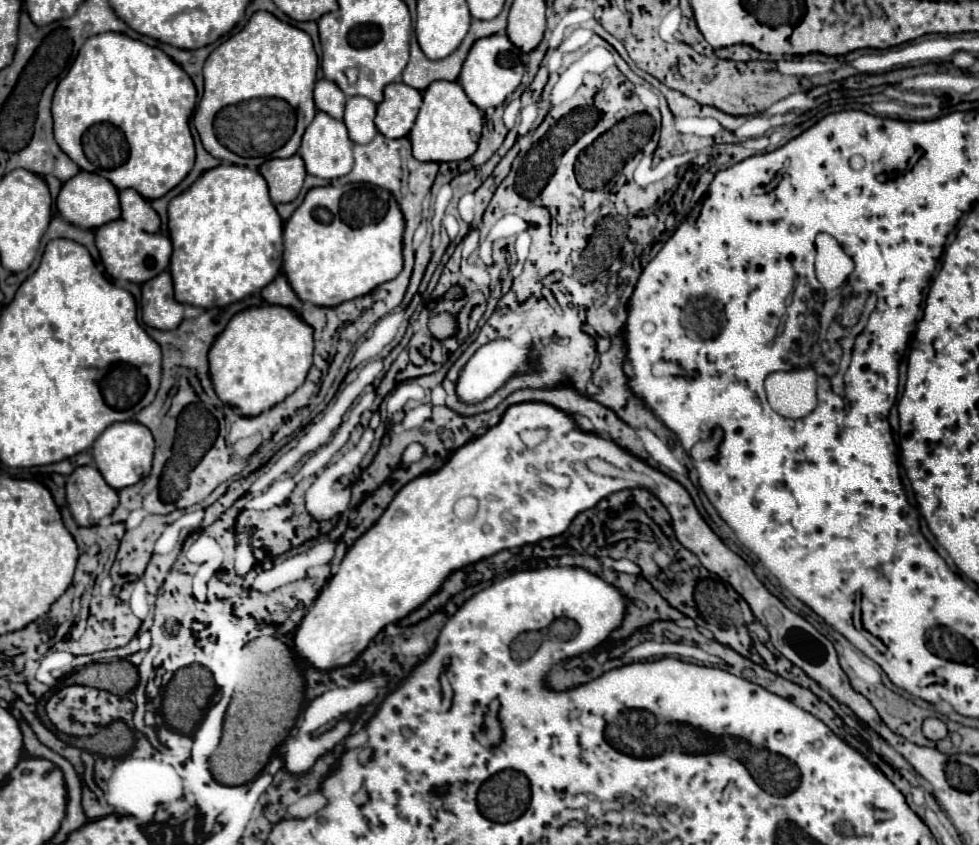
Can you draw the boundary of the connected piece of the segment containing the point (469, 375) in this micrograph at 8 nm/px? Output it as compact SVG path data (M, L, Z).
M500 339L500 341L494 341L494 343L488 343L484 347L480 347L472 355L472 359L464 365L464 369L460 373L458 387L456 387L458 397L466 403L484 401L488 395L492 395L496 389L500 389L514 373L526 373L530 369L528 367L528 357L530 357L528 345L516 347L512 341L506 341L506 339Z

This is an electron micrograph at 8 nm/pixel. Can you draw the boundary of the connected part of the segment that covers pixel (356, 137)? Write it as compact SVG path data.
M350 97L346 101L344 123L348 127L348 135L354 143L370 143L376 135L376 103L366 97Z

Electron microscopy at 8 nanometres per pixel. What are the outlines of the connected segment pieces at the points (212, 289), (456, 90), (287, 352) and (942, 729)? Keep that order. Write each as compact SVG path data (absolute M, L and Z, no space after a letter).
M218 165L204 171L192 187L176 195L168 205L168 231L173 252L170 275L174 295L180 303L196 307L226 307L254 291L266 287L282 269L282 225L274 203L270 201L266 179L258 171L240 165Z
M434 81L428 89L420 93L423 95L423 104L410 131L414 157L418 161L436 163L468 159L478 147L482 131L482 111L466 97L458 81Z
M260 305L250 307L240 313L236 313L228 327L216 337L208 361L210 361L210 379L214 385L214 391L218 399L232 409L238 411L238 415L252 417L260 415L262 411L282 403L286 397L290 397L308 375L308 369L312 365L312 351L314 351L314 339L312 339L312 327L304 323L294 311L282 305Z
M926 719L922 729L924 729L926 739L930 739L930 741L940 741L940 739L944 739L948 735L946 725L940 719Z

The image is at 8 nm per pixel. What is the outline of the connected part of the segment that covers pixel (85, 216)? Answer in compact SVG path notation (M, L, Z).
M80 171L78 175L74 175L72 179L68 179L62 185L62 189L56 197L56 207L68 223L82 227L82 229L96 229L121 216L119 193L120 189L116 189L108 179L102 179L102 175Z

